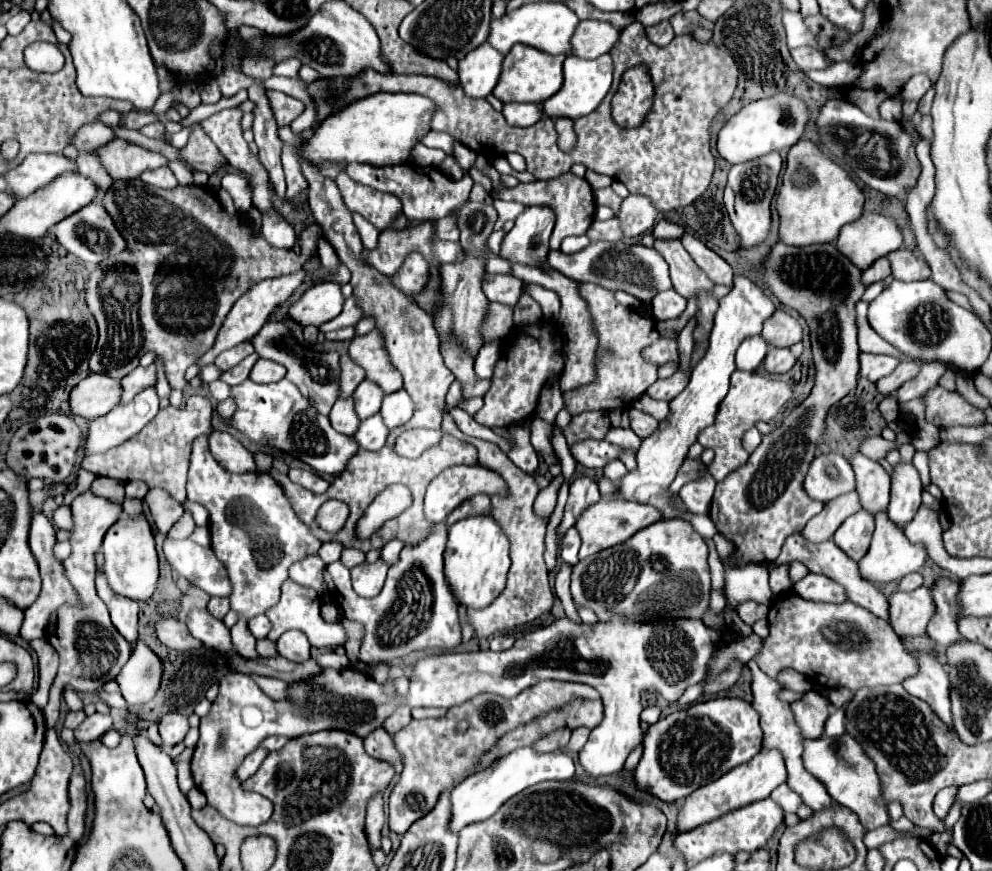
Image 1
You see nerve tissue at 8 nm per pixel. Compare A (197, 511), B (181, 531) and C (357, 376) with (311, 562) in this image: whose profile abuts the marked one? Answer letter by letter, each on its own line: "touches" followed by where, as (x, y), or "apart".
A: apart
B: apart
C: apart

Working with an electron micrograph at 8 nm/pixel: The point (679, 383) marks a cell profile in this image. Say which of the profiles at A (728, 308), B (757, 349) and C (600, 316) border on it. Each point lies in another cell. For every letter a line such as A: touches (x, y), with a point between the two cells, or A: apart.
A: touches (683, 389)
B: apart
C: touches (650, 385)

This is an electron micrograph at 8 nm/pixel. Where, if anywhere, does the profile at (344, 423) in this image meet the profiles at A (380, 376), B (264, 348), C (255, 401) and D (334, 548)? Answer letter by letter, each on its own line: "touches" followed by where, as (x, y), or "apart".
A: apart
B: touches (333, 405)
C: touches (336, 429)
D: apart

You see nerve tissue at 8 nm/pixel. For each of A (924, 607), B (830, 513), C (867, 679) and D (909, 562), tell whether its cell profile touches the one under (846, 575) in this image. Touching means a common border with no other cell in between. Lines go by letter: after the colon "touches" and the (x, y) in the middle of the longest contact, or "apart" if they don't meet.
A: touches (889, 610)
B: touches (812, 541)
C: touches (868, 611)
D: touches (865, 577)

